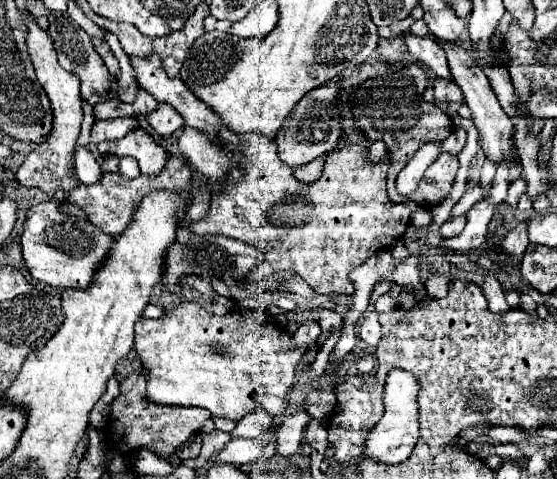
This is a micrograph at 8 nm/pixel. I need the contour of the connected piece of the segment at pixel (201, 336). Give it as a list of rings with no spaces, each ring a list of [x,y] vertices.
[[[182,301],[174,311],[160,319],[140,319],[136,323],[134,349],[148,377],[146,399],[158,405],[180,405],[180,407],[204,407],[214,417],[228,417],[240,421],[244,415],[260,405],[264,393],[286,397],[294,383],[294,369],[300,361],[302,349],[290,347],[290,335],[272,323],[264,313],[242,309],[230,311],[228,315],[208,313],[196,301]]]

